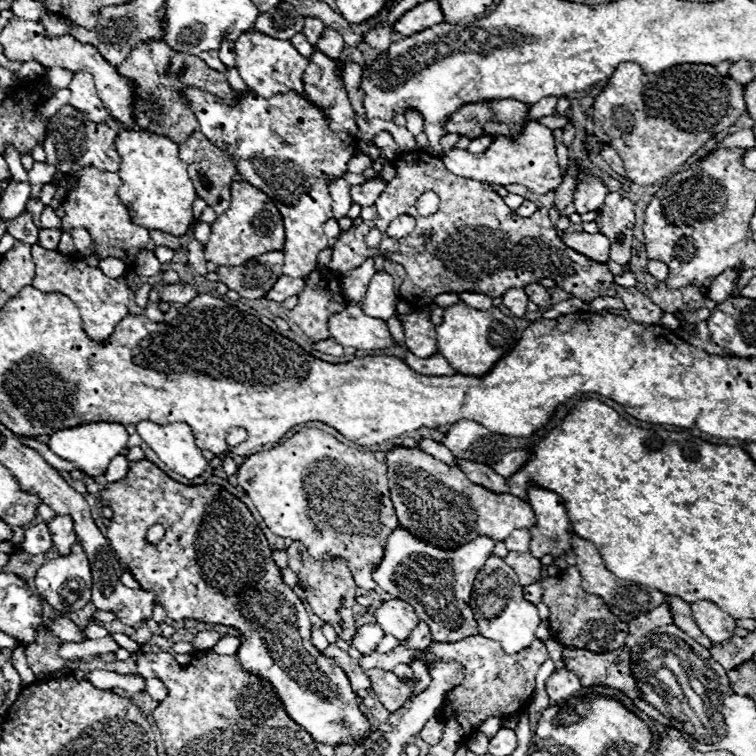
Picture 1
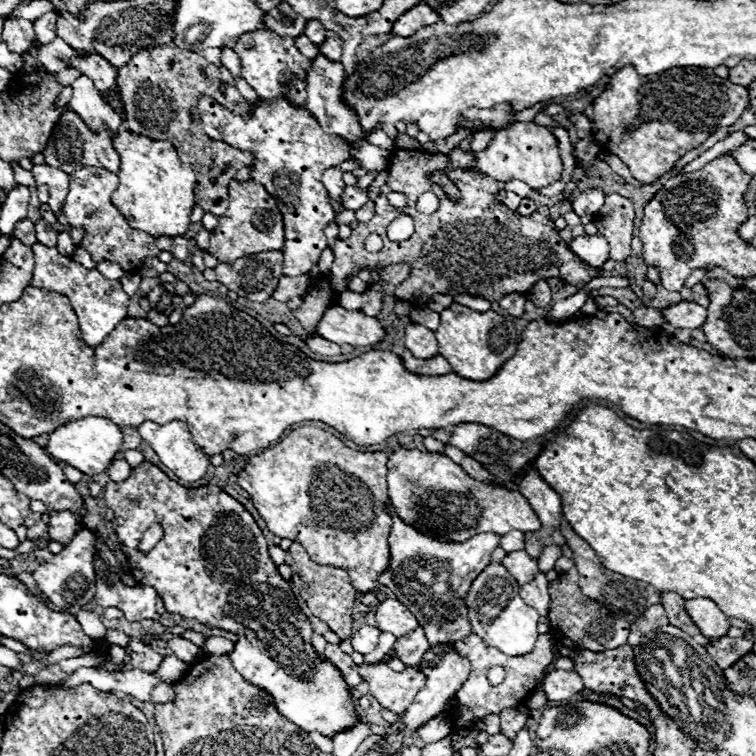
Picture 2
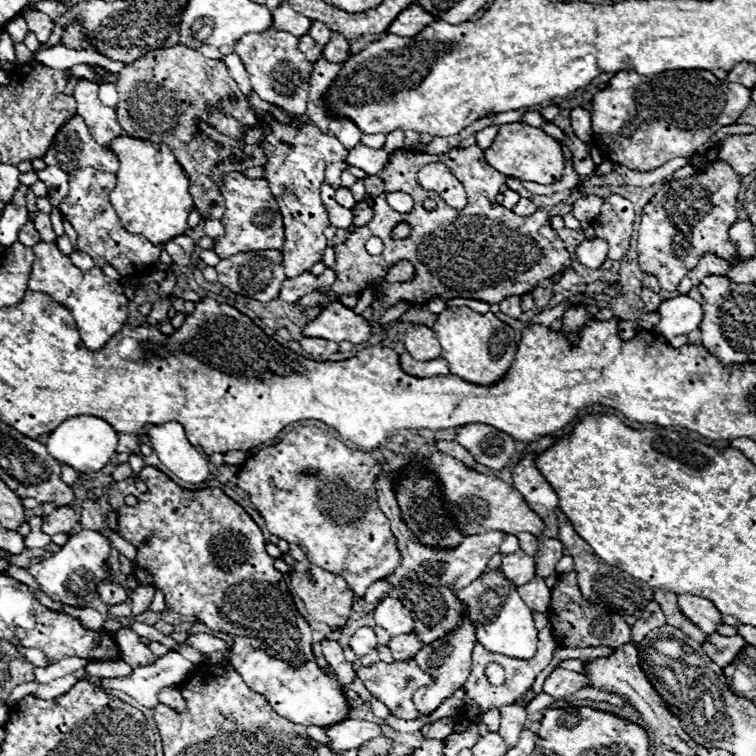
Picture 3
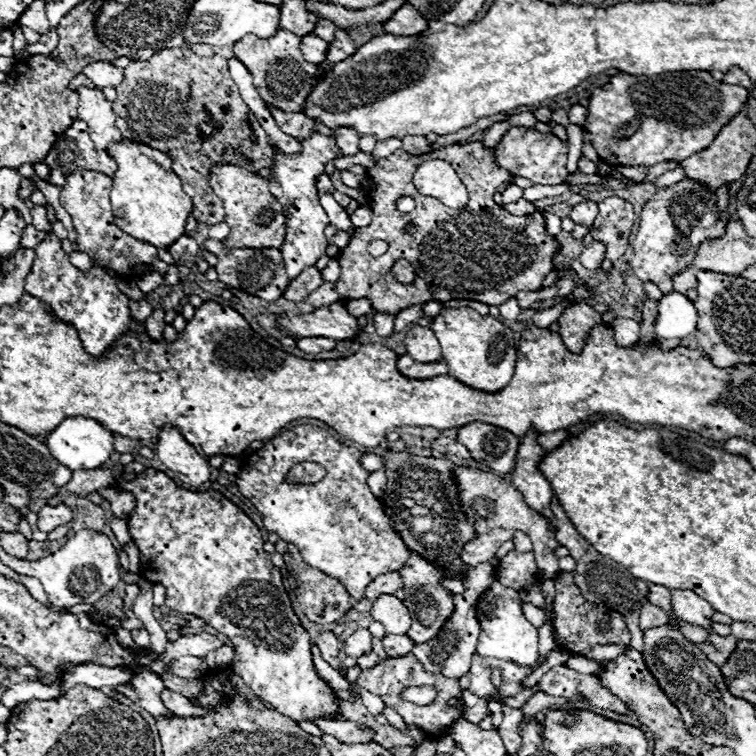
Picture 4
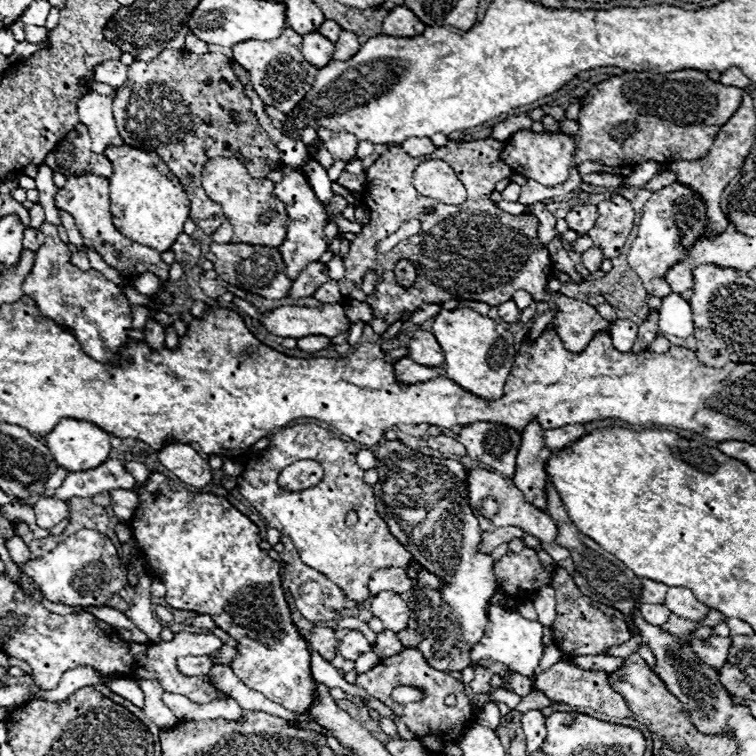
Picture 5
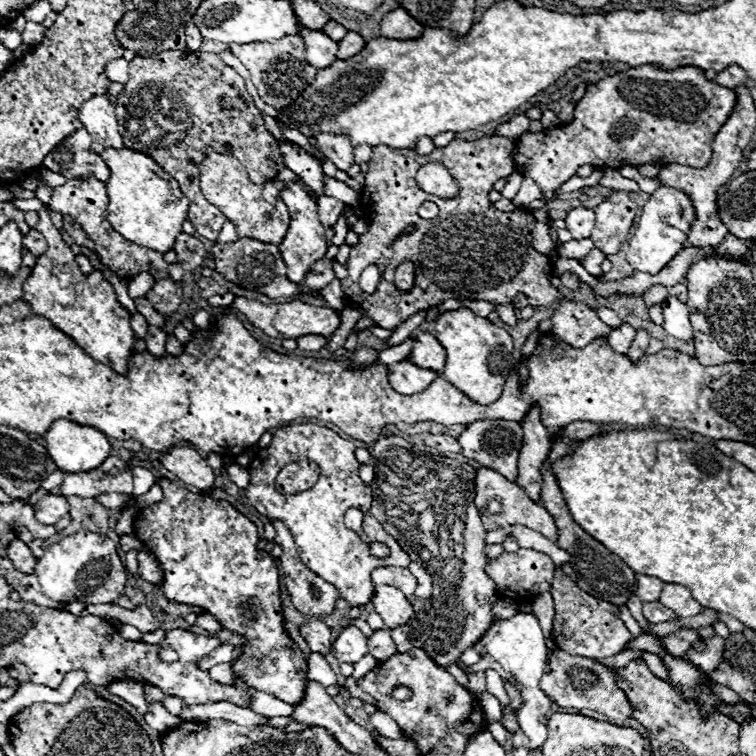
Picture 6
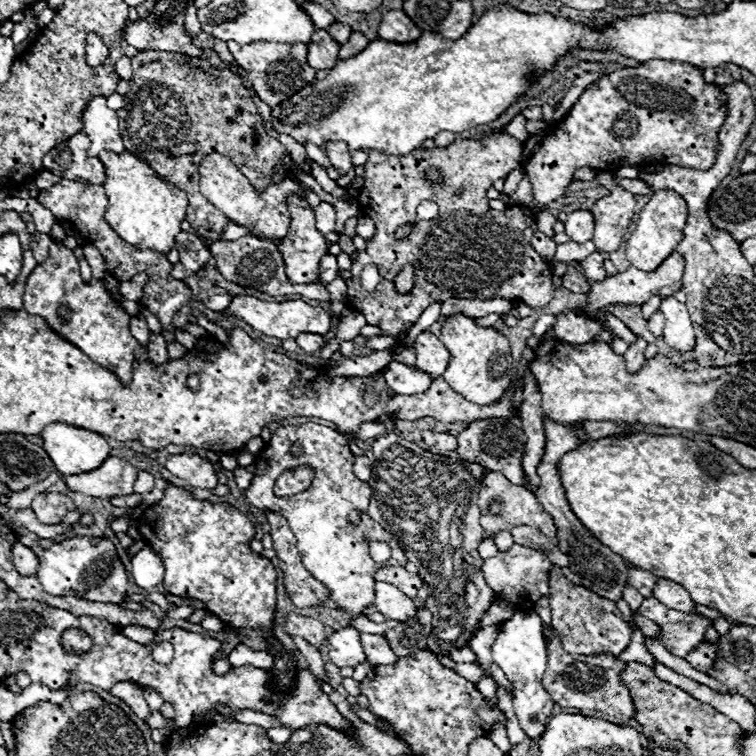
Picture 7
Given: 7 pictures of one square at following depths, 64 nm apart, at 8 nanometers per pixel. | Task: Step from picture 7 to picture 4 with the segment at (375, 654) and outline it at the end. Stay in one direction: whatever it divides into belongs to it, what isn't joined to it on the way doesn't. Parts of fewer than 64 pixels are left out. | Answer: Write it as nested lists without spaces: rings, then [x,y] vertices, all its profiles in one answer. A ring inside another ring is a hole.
[[[386,634],[386,636],[382,638],[382,646],[384,646],[386,654],[392,656],[392,658],[404,656],[404,654],[408,654],[408,652],[414,648],[414,644],[410,642],[408,636],[396,636],[396,634],[394,634],[394,636],[392,636],[392,634]]]

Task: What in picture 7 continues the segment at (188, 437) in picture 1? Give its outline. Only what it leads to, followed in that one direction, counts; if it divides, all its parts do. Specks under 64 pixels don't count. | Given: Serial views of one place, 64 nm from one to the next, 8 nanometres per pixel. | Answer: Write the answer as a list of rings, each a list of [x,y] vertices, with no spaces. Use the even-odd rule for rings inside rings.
[[[184,452],[184,454],[176,454],[172,456],[166,464],[164,464],[174,476],[182,478],[188,486],[192,488],[204,488],[204,490],[212,490],[218,486],[218,476],[214,466],[208,460],[202,460],[196,454]]]

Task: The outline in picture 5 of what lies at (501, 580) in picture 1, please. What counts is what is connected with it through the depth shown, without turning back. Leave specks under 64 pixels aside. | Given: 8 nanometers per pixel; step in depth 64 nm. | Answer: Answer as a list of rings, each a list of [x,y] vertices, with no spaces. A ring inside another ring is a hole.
[[[498,590],[490,602],[488,608],[488,626],[486,626],[486,634],[482,636],[482,640],[478,644],[474,644],[472,652],[470,652],[470,660],[476,662],[484,656],[490,656],[492,660],[504,664],[508,670],[518,672],[522,676],[528,676],[534,680],[534,672],[540,664],[540,658],[544,654],[544,644],[542,644],[542,624],[534,622],[534,620],[526,620],[524,616],[520,616],[516,610],[512,612],[504,612],[498,606],[498,600],[502,598],[510,598],[506,596],[502,590]]]

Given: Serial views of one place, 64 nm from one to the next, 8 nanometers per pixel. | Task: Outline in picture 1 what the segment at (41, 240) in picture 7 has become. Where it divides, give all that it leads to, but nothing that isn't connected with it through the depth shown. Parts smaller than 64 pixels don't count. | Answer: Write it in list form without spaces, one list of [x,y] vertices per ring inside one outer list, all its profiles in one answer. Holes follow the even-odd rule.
[[[28,212],[20,214],[14,222],[8,224],[8,234],[12,234],[16,240],[26,242],[30,246],[38,242],[38,226],[34,224],[34,220]]]

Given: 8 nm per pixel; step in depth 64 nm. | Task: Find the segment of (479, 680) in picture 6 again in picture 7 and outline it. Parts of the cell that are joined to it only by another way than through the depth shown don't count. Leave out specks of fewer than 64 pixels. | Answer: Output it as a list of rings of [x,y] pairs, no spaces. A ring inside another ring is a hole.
[[[456,662],[454,670],[456,670],[458,674],[462,674],[466,680],[474,682],[474,684],[476,684],[476,682],[480,680],[480,676],[482,676],[480,666],[478,666],[478,664],[472,664],[472,662]]]

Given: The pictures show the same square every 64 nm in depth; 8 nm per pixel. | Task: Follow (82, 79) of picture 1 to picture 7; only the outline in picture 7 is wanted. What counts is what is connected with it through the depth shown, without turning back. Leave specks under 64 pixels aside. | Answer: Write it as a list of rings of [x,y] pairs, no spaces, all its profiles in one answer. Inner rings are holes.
[[[98,96],[94,102],[90,102],[84,110],[84,134],[90,138],[88,156],[96,158],[102,150],[110,150],[116,154],[122,154],[124,140],[120,136],[118,116],[112,108],[106,106],[106,98]]]

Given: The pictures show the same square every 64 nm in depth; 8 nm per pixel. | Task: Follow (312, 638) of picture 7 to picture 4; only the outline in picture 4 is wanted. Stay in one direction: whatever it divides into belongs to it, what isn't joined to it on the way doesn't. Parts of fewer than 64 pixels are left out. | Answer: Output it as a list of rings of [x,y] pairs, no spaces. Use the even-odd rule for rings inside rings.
[[[326,630],[322,634],[318,634],[318,638],[314,640],[314,644],[320,648],[322,652],[322,658],[336,670],[340,670],[340,674],[344,676],[346,674],[346,668],[342,668],[338,664],[338,650],[340,650],[340,640],[336,638],[336,634],[332,630]]]

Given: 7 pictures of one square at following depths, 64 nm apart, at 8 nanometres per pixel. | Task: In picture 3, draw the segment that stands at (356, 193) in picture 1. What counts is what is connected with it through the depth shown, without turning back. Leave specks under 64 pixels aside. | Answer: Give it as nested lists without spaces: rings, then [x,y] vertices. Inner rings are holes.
[[[340,188],[340,190],[336,190],[336,202],[340,204],[340,206],[346,206],[346,208],[354,208],[354,204],[356,204],[356,200],[354,200],[354,196],[352,196],[352,192],[350,192],[350,188]]]

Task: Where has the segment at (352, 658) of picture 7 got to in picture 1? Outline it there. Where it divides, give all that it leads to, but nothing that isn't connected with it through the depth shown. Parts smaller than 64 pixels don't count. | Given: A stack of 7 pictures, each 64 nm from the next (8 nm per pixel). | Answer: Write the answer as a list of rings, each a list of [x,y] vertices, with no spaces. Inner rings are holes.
[[[364,624],[358,628],[356,636],[352,638],[352,646],[356,650],[360,650],[362,654],[372,654],[376,650],[378,642],[382,640],[382,636],[384,636],[384,632],[378,624]]]

